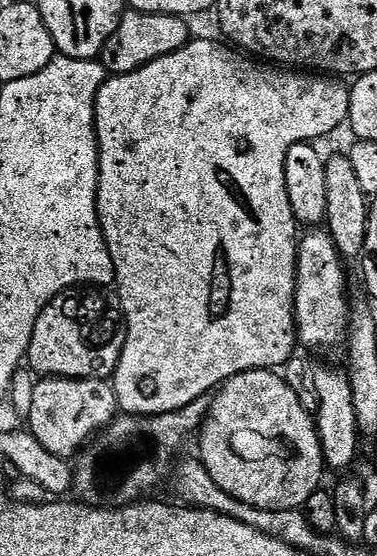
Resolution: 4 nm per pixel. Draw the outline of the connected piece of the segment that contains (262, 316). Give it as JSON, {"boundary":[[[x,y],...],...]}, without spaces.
{"boundary":[[[188,40],[182,49],[173,51],[173,55],[165,55],[161,59],[151,61],[132,73],[120,73],[108,76],[107,82],[99,89],[95,100],[95,134],[99,140],[99,222],[103,228],[103,241],[109,247],[109,255],[113,259],[115,268],[115,284],[119,304],[123,306],[123,320],[127,323],[127,338],[125,347],[121,351],[119,366],[113,374],[115,394],[119,400],[120,410],[124,414],[136,417],[152,417],[167,412],[177,412],[178,409],[188,407],[199,397],[206,397],[212,391],[218,390],[224,381],[233,375],[244,373],[250,369],[278,370],[291,360],[297,349],[297,330],[295,327],[295,261],[299,258],[299,242],[301,240],[301,226],[293,215],[293,207],[289,203],[289,191],[285,183],[285,163],[289,155],[289,147],[304,143],[315,143],[331,133],[342,121],[349,118],[349,103],[351,90],[346,80],[334,75],[312,75],[307,71],[288,71],[283,67],[272,67],[267,63],[260,63],[234,48],[222,49],[215,41]]]}

